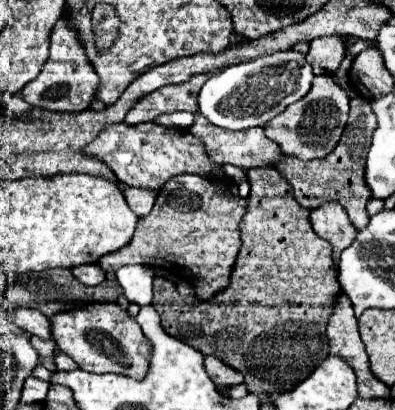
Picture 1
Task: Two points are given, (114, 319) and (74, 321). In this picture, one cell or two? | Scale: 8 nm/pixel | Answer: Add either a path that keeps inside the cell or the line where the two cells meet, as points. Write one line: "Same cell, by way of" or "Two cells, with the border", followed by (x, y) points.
Same cell, by way of (88, 325)

